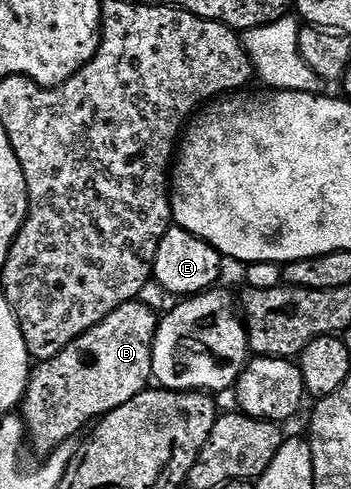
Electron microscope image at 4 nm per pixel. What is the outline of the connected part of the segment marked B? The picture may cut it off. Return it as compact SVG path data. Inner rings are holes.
M136 299L117 307L97 327L85 331L75 341L70 341L55 357L38 362L32 368L27 381L27 394L23 396L21 416L27 425L27 436L32 450L46 455L61 445L68 444L67 437L75 437L99 418L117 407L129 403L138 393L148 388L151 376L151 348L155 342L157 328L156 310Z

